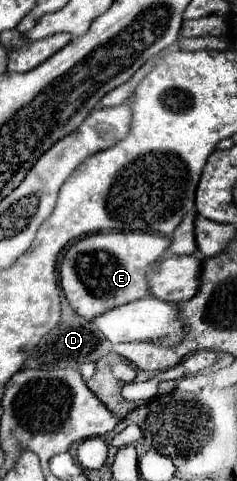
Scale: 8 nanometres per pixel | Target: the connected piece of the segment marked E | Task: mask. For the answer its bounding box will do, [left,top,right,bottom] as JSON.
[60,233,170,319]

